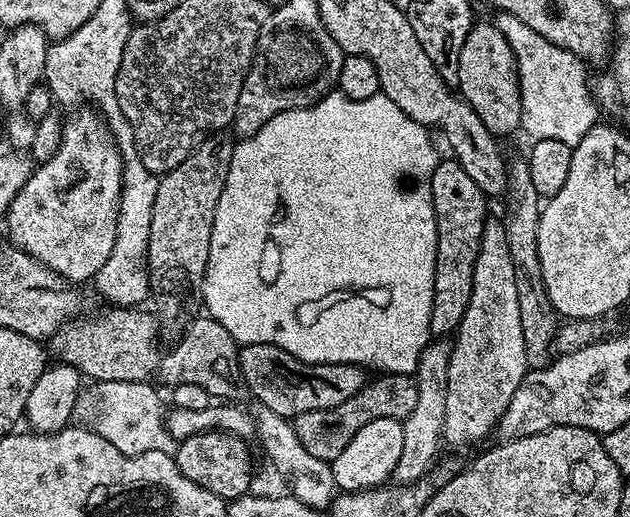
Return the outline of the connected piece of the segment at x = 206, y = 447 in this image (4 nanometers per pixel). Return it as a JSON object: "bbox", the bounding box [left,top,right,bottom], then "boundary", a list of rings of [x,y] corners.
{"bbox":[174,431,252,501],"boundary":[[[200,431],[194,437],[179,440],[179,447],[174,456],[182,477],[190,477],[194,485],[210,489],[225,501],[240,499],[249,494],[252,487],[252,451],[243,438],[226,431]]]}

